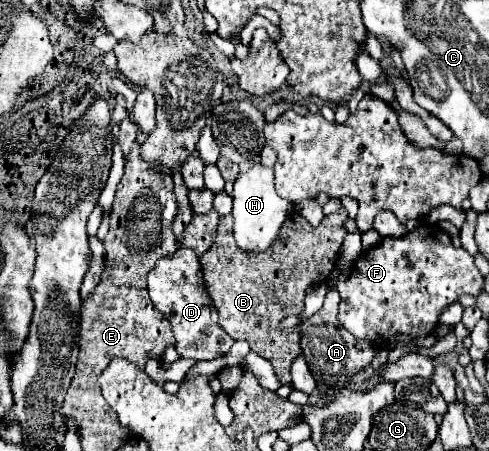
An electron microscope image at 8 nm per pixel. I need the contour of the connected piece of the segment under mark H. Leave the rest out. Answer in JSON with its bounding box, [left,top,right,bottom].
[234,163,292,251]

